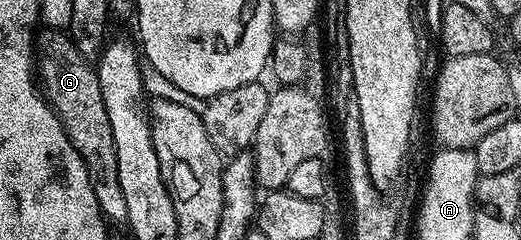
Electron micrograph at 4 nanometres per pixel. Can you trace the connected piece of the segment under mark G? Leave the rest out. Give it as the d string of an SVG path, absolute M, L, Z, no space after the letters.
M47 32L37 42L37 82L43 91L43 97L51 103L55 115L61 120L73 148L85 160L89 172L89 184L93 184L93 196L97 196L97 204L101 208L108 223L120 224L127 221L125 195L121 192L121 172L117 170L117 147L113 144L113 128L109 128L109 112L105 112L105 100L101 96L101 84L96 67L81 52L77 52L74 42L63 32Z

